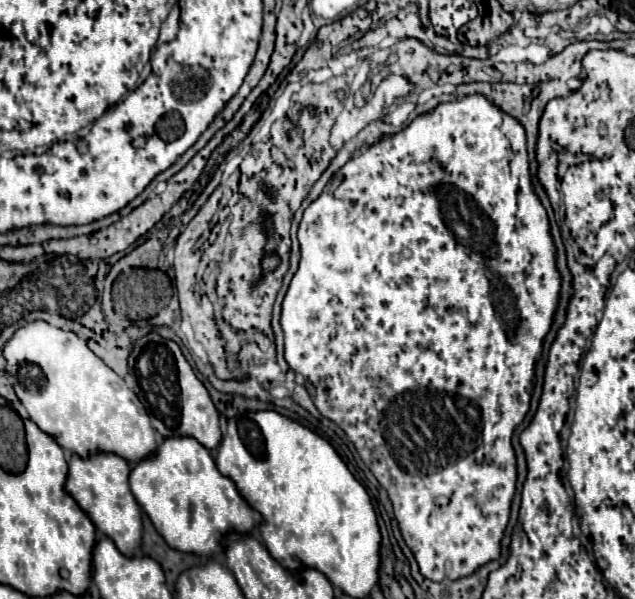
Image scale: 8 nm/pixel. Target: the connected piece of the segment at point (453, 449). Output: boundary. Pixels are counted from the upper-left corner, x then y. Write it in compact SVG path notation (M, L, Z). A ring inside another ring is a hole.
M480 93L440 103L434 111L418 115L400 133L384 135L378 143L366 147L362 155L352 157L330 179L322 195L306 207L298 227L298 243L298 271L284 295L280 315L286 363L292 371L306 377L314 389L312 399L318 411L344 429L362 461L388 491L400 533L414 553L420 573L430 581L442 581L444 577L456 581L476 573L482 565L500 557L500 541L510 521L510 507L516 493L512 433L530 409L536 363L542 357L544 339L552 327L562 287L550 221L532 187L524 127ZM500 287L504 287L508 297L500 297Z

